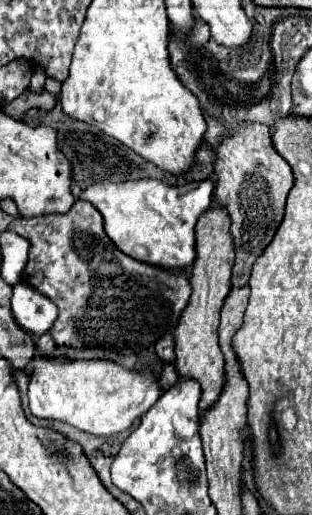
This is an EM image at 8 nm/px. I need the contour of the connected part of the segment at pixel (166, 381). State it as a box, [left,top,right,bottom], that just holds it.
[160,364,178,390]

